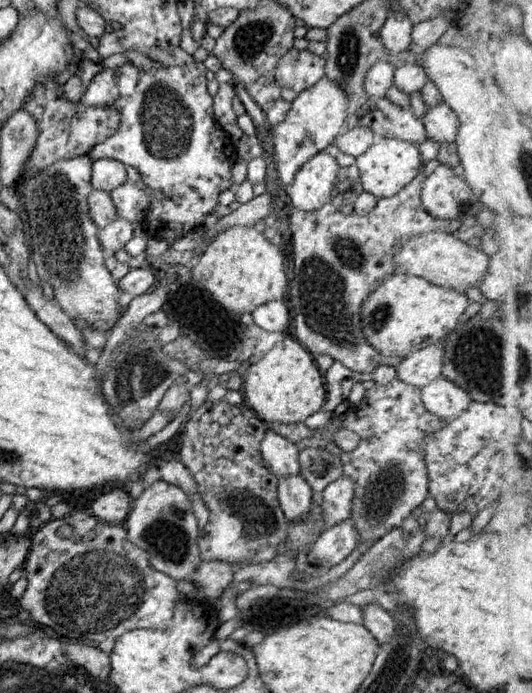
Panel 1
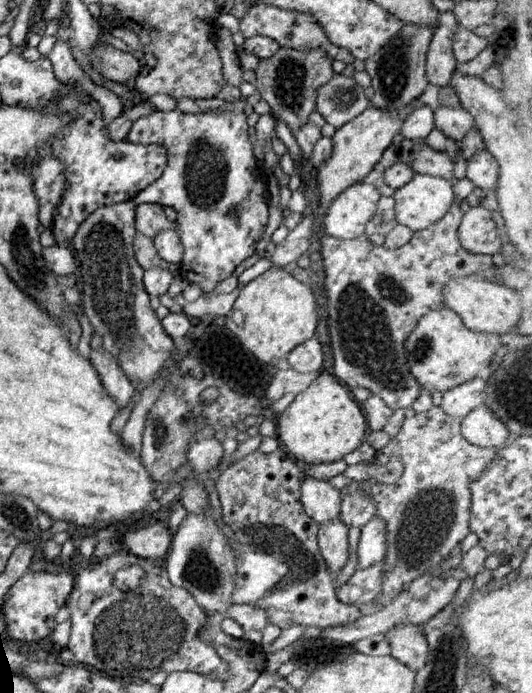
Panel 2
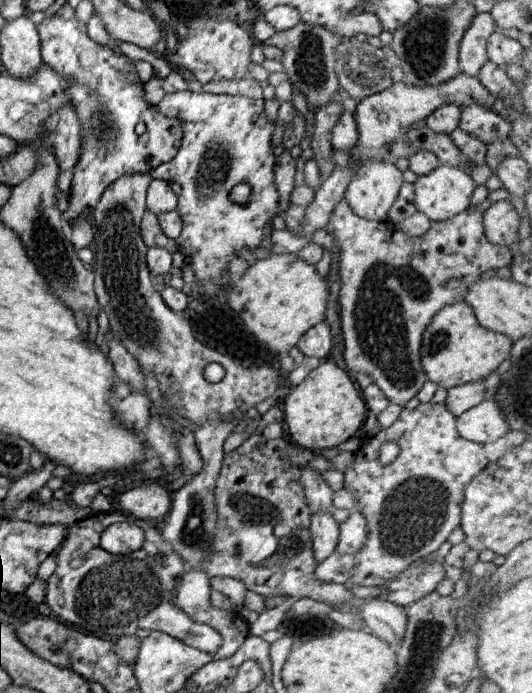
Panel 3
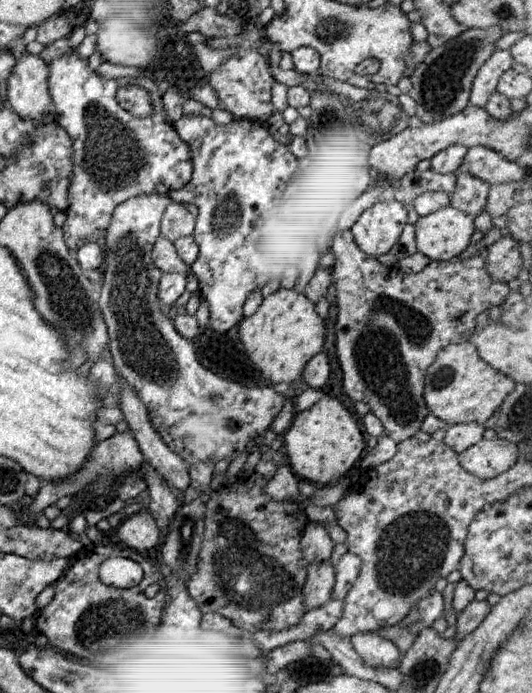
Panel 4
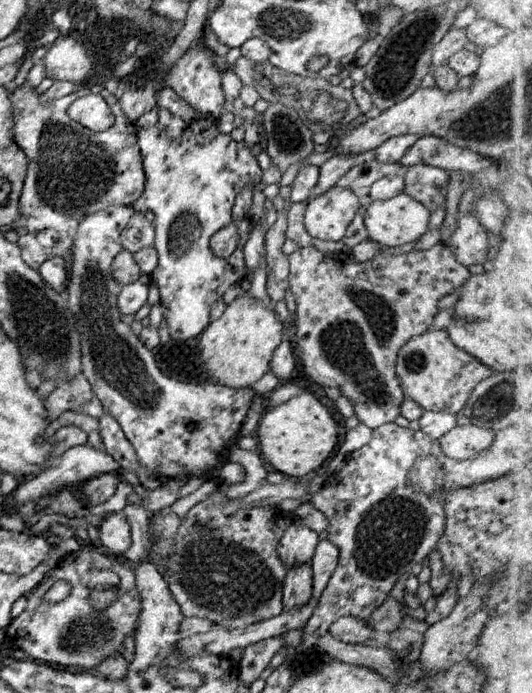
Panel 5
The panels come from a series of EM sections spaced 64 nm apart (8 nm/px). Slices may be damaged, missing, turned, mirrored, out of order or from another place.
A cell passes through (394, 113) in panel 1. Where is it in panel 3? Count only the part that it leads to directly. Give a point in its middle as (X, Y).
(441, 145)

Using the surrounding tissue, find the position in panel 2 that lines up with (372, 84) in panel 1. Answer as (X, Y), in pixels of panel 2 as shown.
(412, 121)

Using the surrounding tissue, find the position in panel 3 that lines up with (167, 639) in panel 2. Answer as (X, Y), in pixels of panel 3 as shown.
(149, 602)

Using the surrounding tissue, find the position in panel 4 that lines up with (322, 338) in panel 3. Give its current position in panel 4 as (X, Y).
(322, 369)

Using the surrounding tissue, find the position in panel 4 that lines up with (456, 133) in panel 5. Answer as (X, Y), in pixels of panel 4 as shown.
(500, 150)

